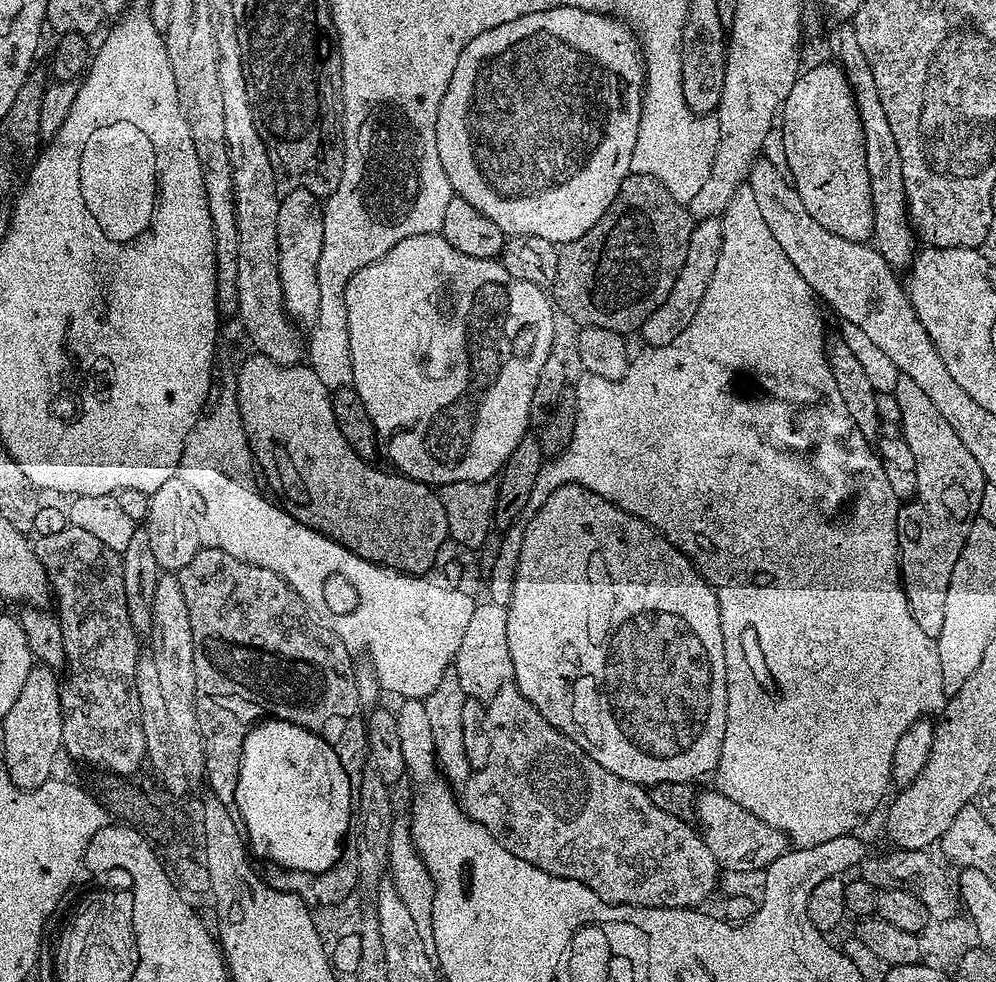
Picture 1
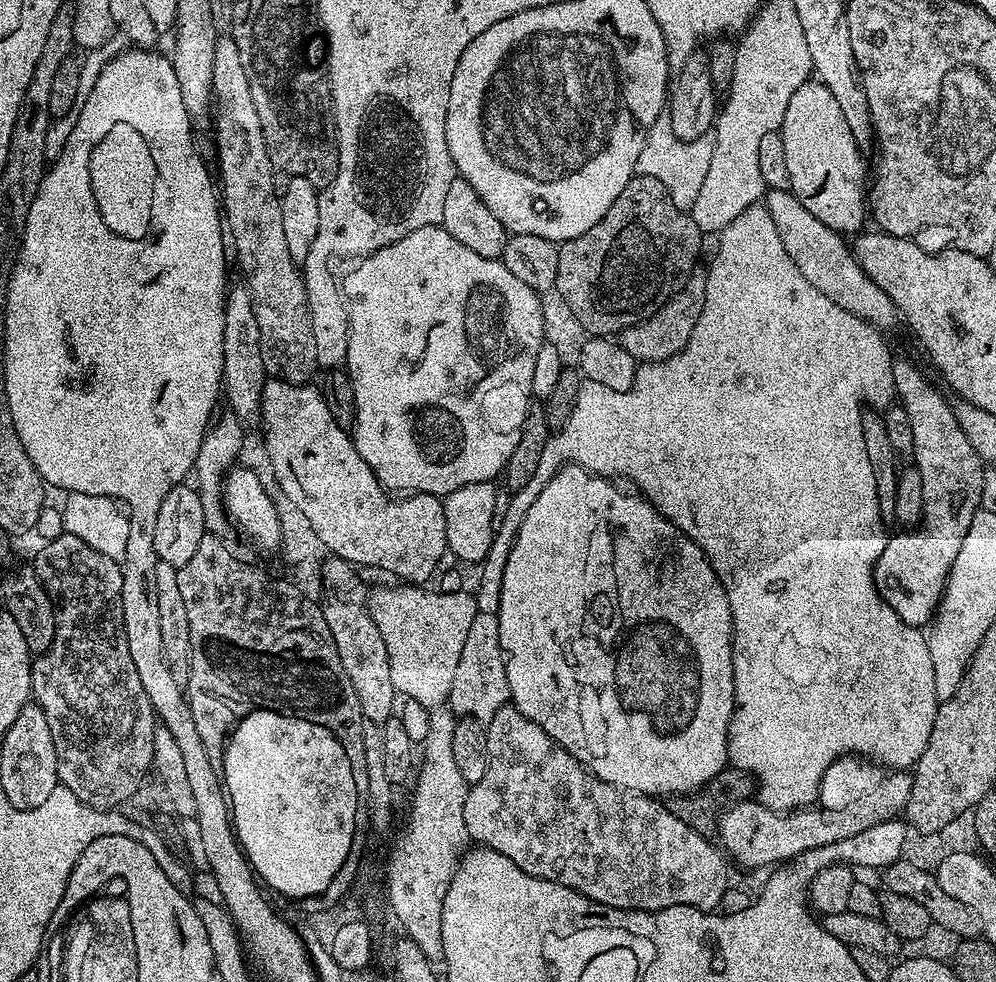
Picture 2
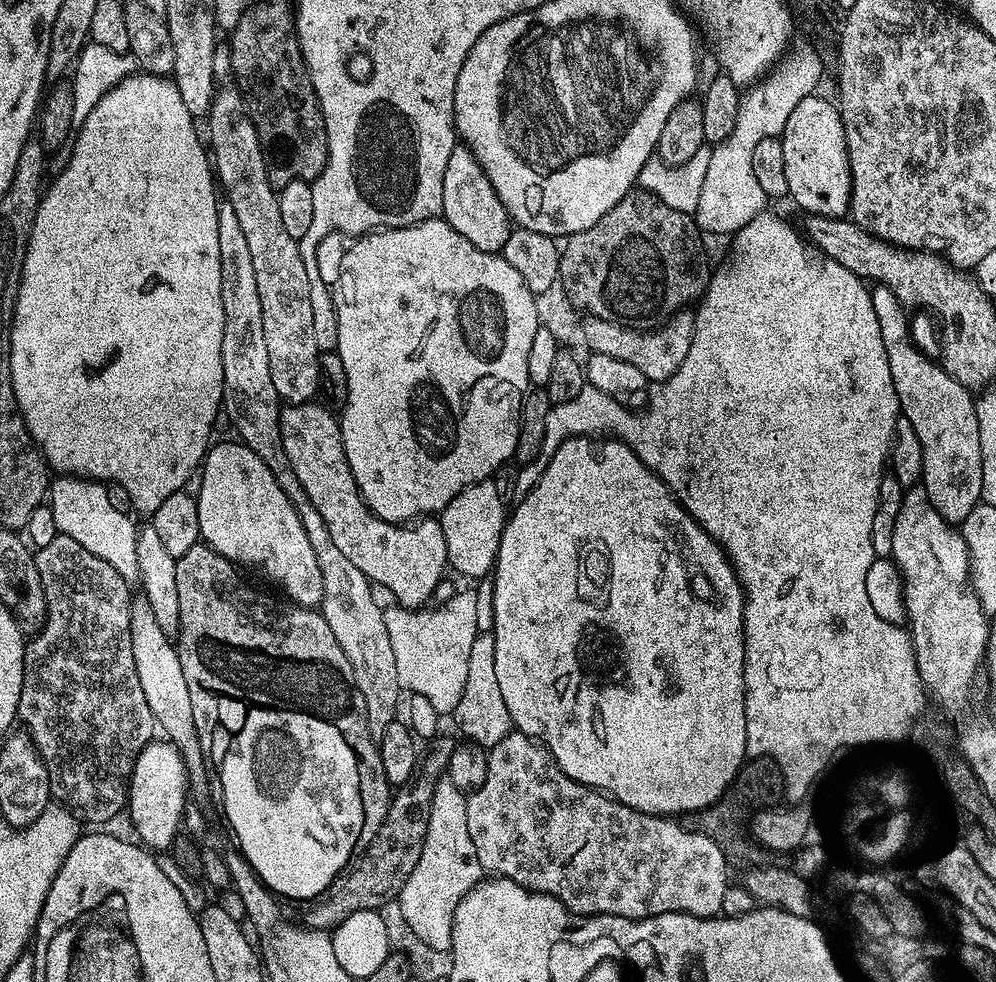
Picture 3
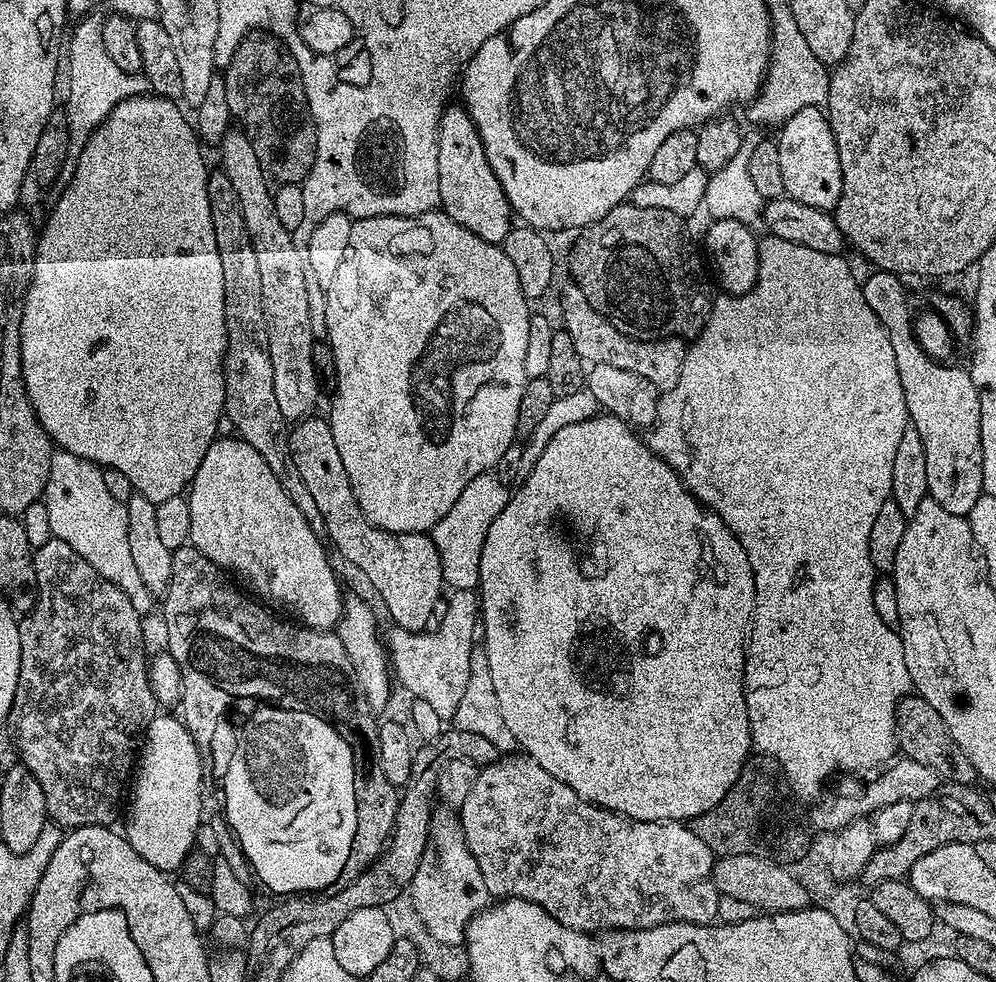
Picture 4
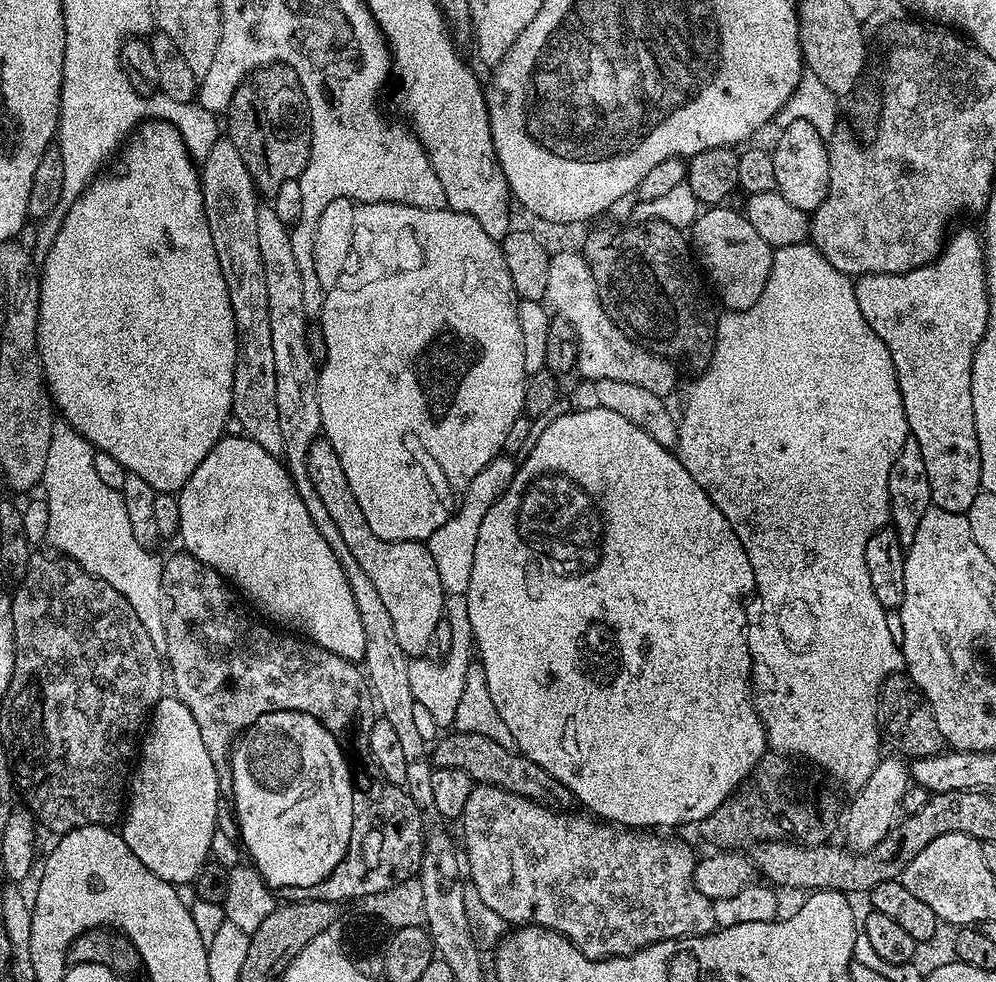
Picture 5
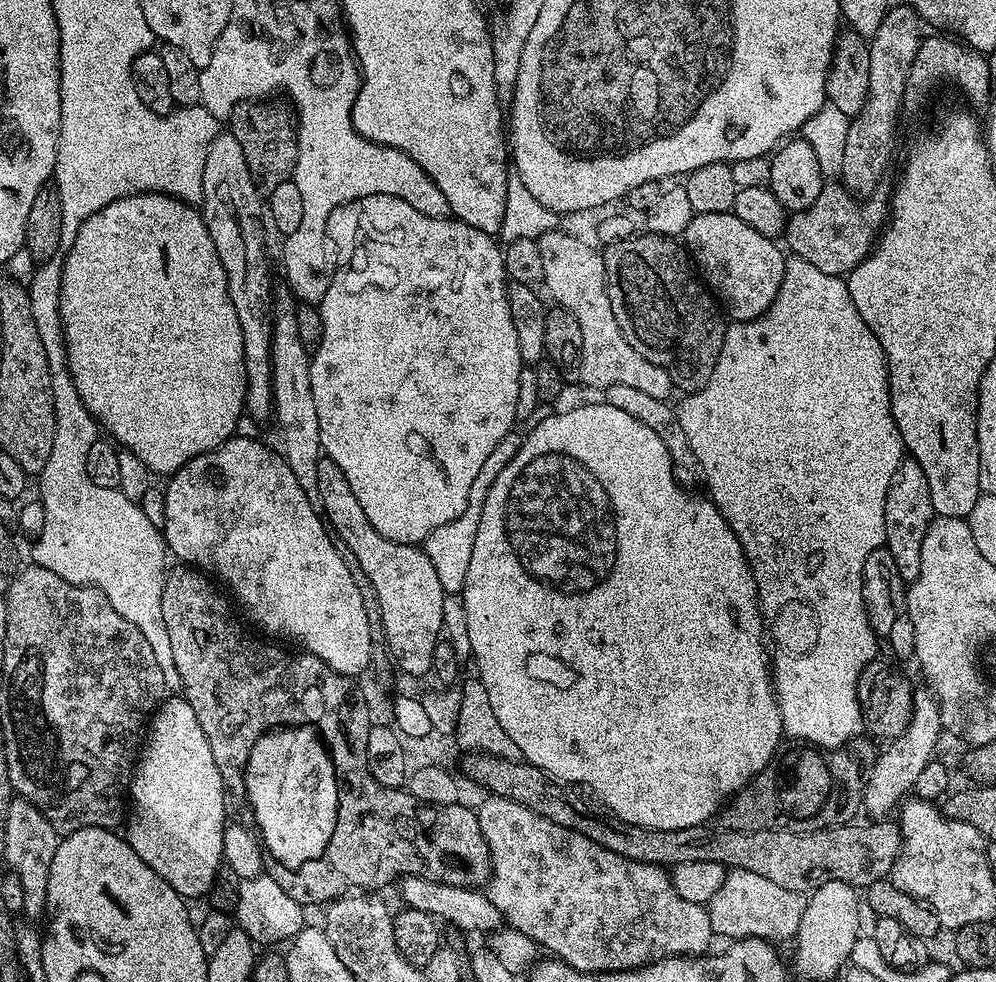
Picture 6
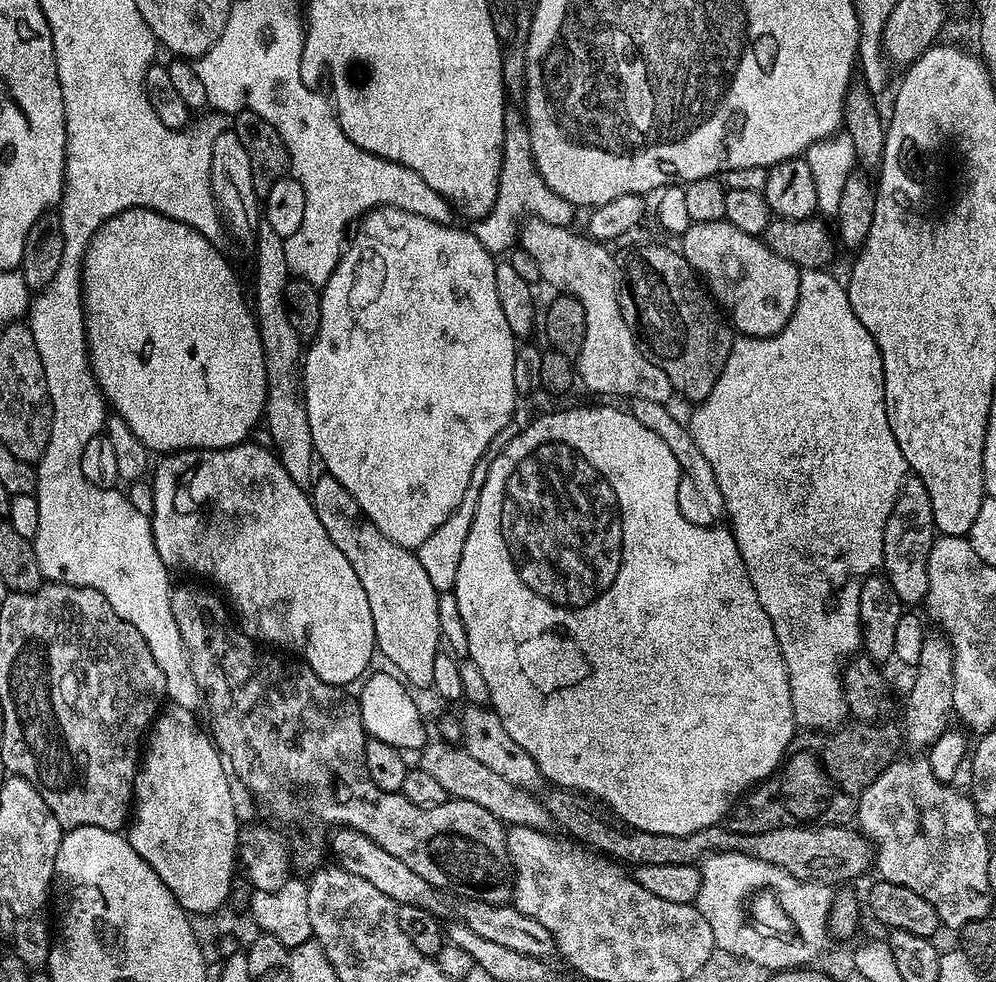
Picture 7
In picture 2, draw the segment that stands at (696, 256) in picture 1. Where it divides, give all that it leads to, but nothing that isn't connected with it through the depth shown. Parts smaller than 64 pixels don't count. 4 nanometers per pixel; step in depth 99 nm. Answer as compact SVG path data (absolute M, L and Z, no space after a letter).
M704 270L691 272L688 275L688 281L653 316L647 316L634 326L622 330L618 334L618 343L622 346L622 350L626 350L626 354L645 364L665 360L683 350L686 342L690 342L690 334L694 334L694 326L698 326L702 305L706 303L707 277L708 273Z

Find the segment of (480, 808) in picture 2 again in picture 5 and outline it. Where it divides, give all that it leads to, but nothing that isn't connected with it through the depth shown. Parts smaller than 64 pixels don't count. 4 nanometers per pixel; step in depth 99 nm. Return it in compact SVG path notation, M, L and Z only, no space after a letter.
M479 784L473 787L470 798L466 798L466 806L464 807L464 814L462 823L464 823L464 848L468 851L468 866L466 862L466 872L472 875L470 880L471 887L478 890L478 894L482 898L482 902L490 910L494 910L494 914L501 921L509 920L512 926L535 926L537 928L548 928L551 932L562 934L570 941L573 946L577 948L583 956L588 959L594 959L595 956L609 956L613 953L621 954L634 954L638 950L648 948L654 942L662 942L663 940L673 940L674 938L682 938L683 936L705 936L707 932L713 931L716 928L716 919L714 918L714 910L712 909L713 901L706 898L706 894L699 893L698 889L694 886L694 866L696 865L698 856L697 853L692 853L692 848L688 844L683 844L680 840L667 840L667 835L664 834L645 834L640 830L633 830L623 826L617 826L611 822L605 822L599 818L593 818L591 815L583 814L584 816L575 816L575 811L569 810L567 812L558 812L555 808L547 808L538 802L529 800L527 796L520 796L517 792L507 792L504 788L497 788L495 784Z

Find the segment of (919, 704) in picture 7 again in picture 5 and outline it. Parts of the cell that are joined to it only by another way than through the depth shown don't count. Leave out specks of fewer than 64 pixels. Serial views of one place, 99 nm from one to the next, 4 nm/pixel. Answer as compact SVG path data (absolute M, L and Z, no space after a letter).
M896 754L885 755L870 774L870 782L866 786L855 789L852 801L848 804L848 813L842 816L842 832L844 828L843 843L853 852L865 852L872 850L882 838L888 836L893 824L897 823L896 808L904 803L904 796L910 787L910 768L907 763L903 764L901 757Z

